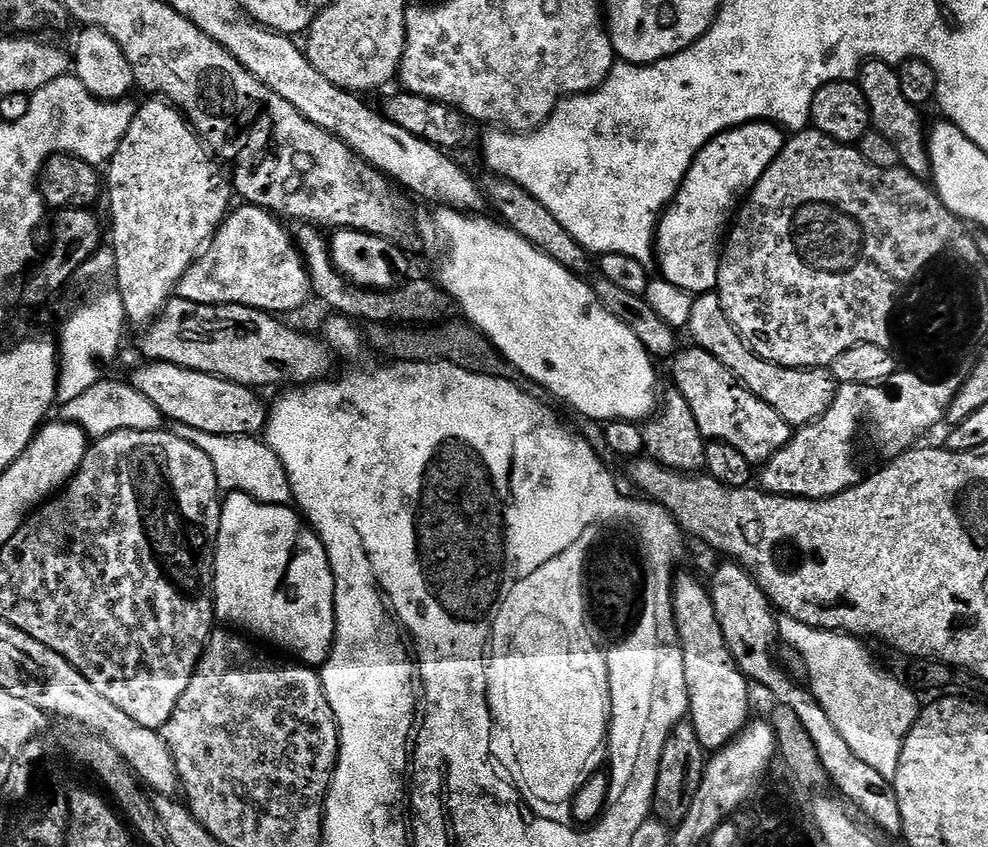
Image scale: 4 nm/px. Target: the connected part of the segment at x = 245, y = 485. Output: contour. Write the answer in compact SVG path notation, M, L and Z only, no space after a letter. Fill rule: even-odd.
M181 424L175 425L174 431L178 438L198 446L198 450L202 450L202 454L214 462L214 474L218 474L221 493L245 492L247 496L253 496L264 504L288 506L293 503L292 487L286 470L274 450L263 439L251 436L215 436Z

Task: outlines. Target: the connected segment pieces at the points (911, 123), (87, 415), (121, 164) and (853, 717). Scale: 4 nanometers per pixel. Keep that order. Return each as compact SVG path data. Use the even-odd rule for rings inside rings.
M865 60L860 65L858 83L866 98L866 106L870 106L872 128L886 134L890 142L894 142L894 150L898 150L901 165L915 176L924 178L929 175L928 146L926 143L926 124L920 121L921 109L902 98L898 86L898 74L893 65L885 60Z
M102 378L86 394L74 398L74 402L60 404L59 419L69 424L76 424L89 438L108 436L112 432L155 432L161 427L162 417L160 412L131 383L120 380Z
M148 98L144 105L137 107L130 130L126 130L118 150L106 164L106 198L108 194L108 208L112 211L110 251L116 257L114 288L120 293L129 325L147 326L159 316L164 305L173 299L182 274L223 224L230 211L228 203L234 200L234 189L219 167L221 165L179 108L163 98Z
M785 615L777 619L776 630L783 643L794 646L806 658L810 691L822 710L826 710L830 722L834 722L834 730L846 738L850 750L862 762L892 781L904 740L918 715L917 693L903 679L895 680L890 673L883 672L855 635L811 628Z

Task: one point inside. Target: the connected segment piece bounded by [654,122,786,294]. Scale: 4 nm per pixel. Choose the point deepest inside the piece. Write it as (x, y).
(688, 242)

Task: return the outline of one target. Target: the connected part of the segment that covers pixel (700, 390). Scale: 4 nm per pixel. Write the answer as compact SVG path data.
M695 346L677 351L672 364L672 380L675 391L680 392L690 402L690 411L694 413L694 422L698 422L698 430L702 430L705 441L721 440L734 450L738 450L753 466L763 466L768 463L782 446L791 442L794 429L791 424L774 410L774 406L766 406L762 398L750 394L750 390L742 387L714 358L714 354L706 354L706 350Z

